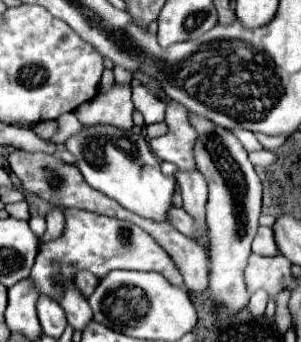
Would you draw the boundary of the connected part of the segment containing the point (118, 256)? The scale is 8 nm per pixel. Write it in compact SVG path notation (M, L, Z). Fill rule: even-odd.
M64 209L66 215L66 231L60 239L48 241L40 245L36 263L32 267L30 277L34 279L38 291L42 295L50 295L52 299L60 297L60 287L54 283L56 275L62 275L66 279L74 279L78 271L88 269L98 279L102 279L106 273L114 269L130 269L130 271L156 271L164 275L170 283L182 287L184 279L172 257L140 227L118 221L106 215L90 213L90 211L78 211L78 209Z

